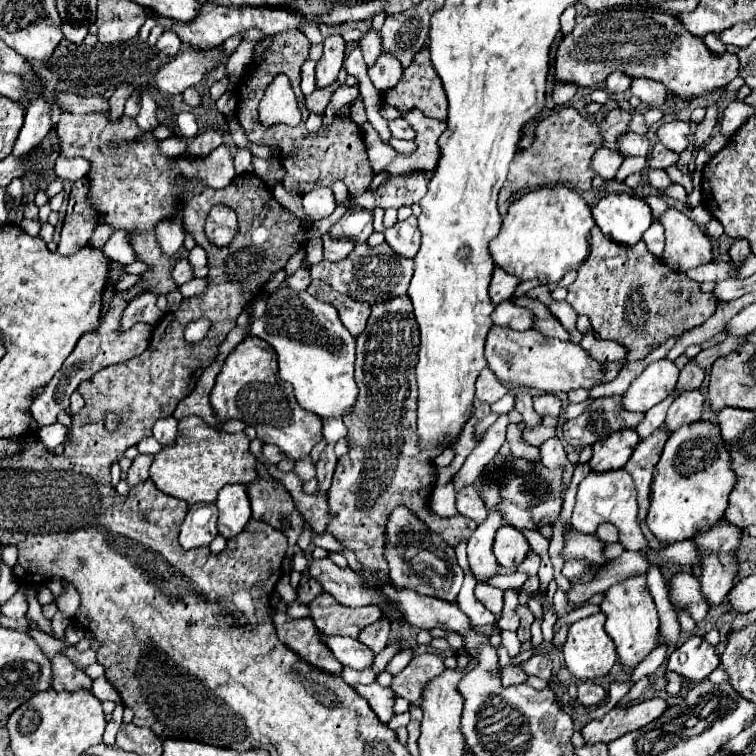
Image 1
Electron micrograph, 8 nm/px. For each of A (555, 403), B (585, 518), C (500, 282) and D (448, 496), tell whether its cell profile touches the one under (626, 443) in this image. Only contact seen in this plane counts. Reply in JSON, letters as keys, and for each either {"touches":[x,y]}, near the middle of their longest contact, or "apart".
{"A":"apart","B":{"touches":[607,471]},"C":"apart","D":"apart"}

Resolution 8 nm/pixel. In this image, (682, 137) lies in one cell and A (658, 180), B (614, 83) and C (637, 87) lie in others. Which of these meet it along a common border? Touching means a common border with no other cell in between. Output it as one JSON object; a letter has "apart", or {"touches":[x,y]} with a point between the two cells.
{"A":"apart","B":"apart","C":"apart"}

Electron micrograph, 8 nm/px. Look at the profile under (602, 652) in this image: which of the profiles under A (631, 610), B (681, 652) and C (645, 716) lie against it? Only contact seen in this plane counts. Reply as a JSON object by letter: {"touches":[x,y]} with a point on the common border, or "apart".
{"A":{"touches":[609,635]},"B":"apart","C":"apart"}

